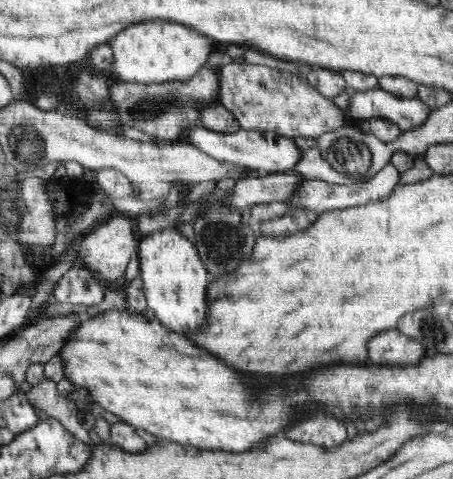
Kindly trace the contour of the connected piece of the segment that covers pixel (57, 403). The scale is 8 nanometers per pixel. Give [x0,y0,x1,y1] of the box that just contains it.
[24,380,91,443]

